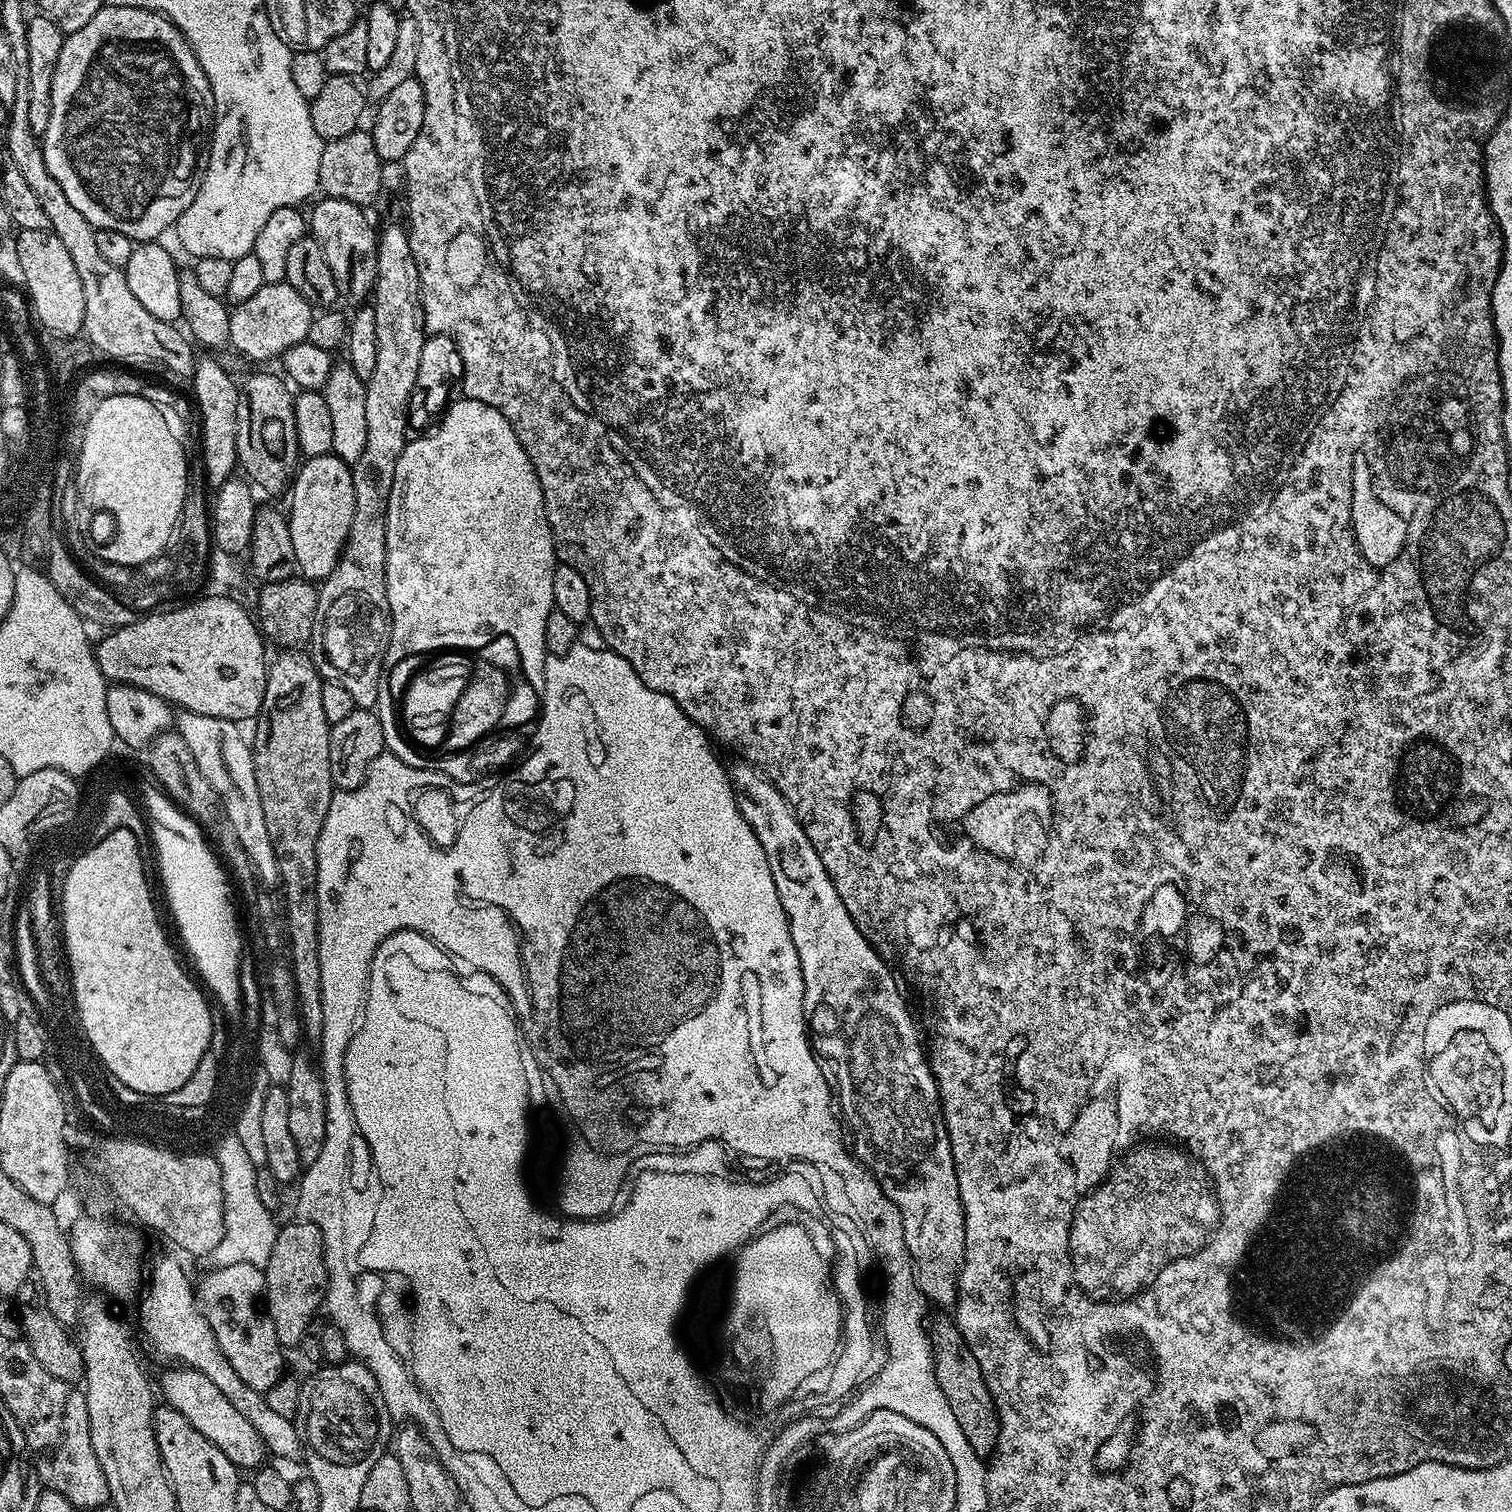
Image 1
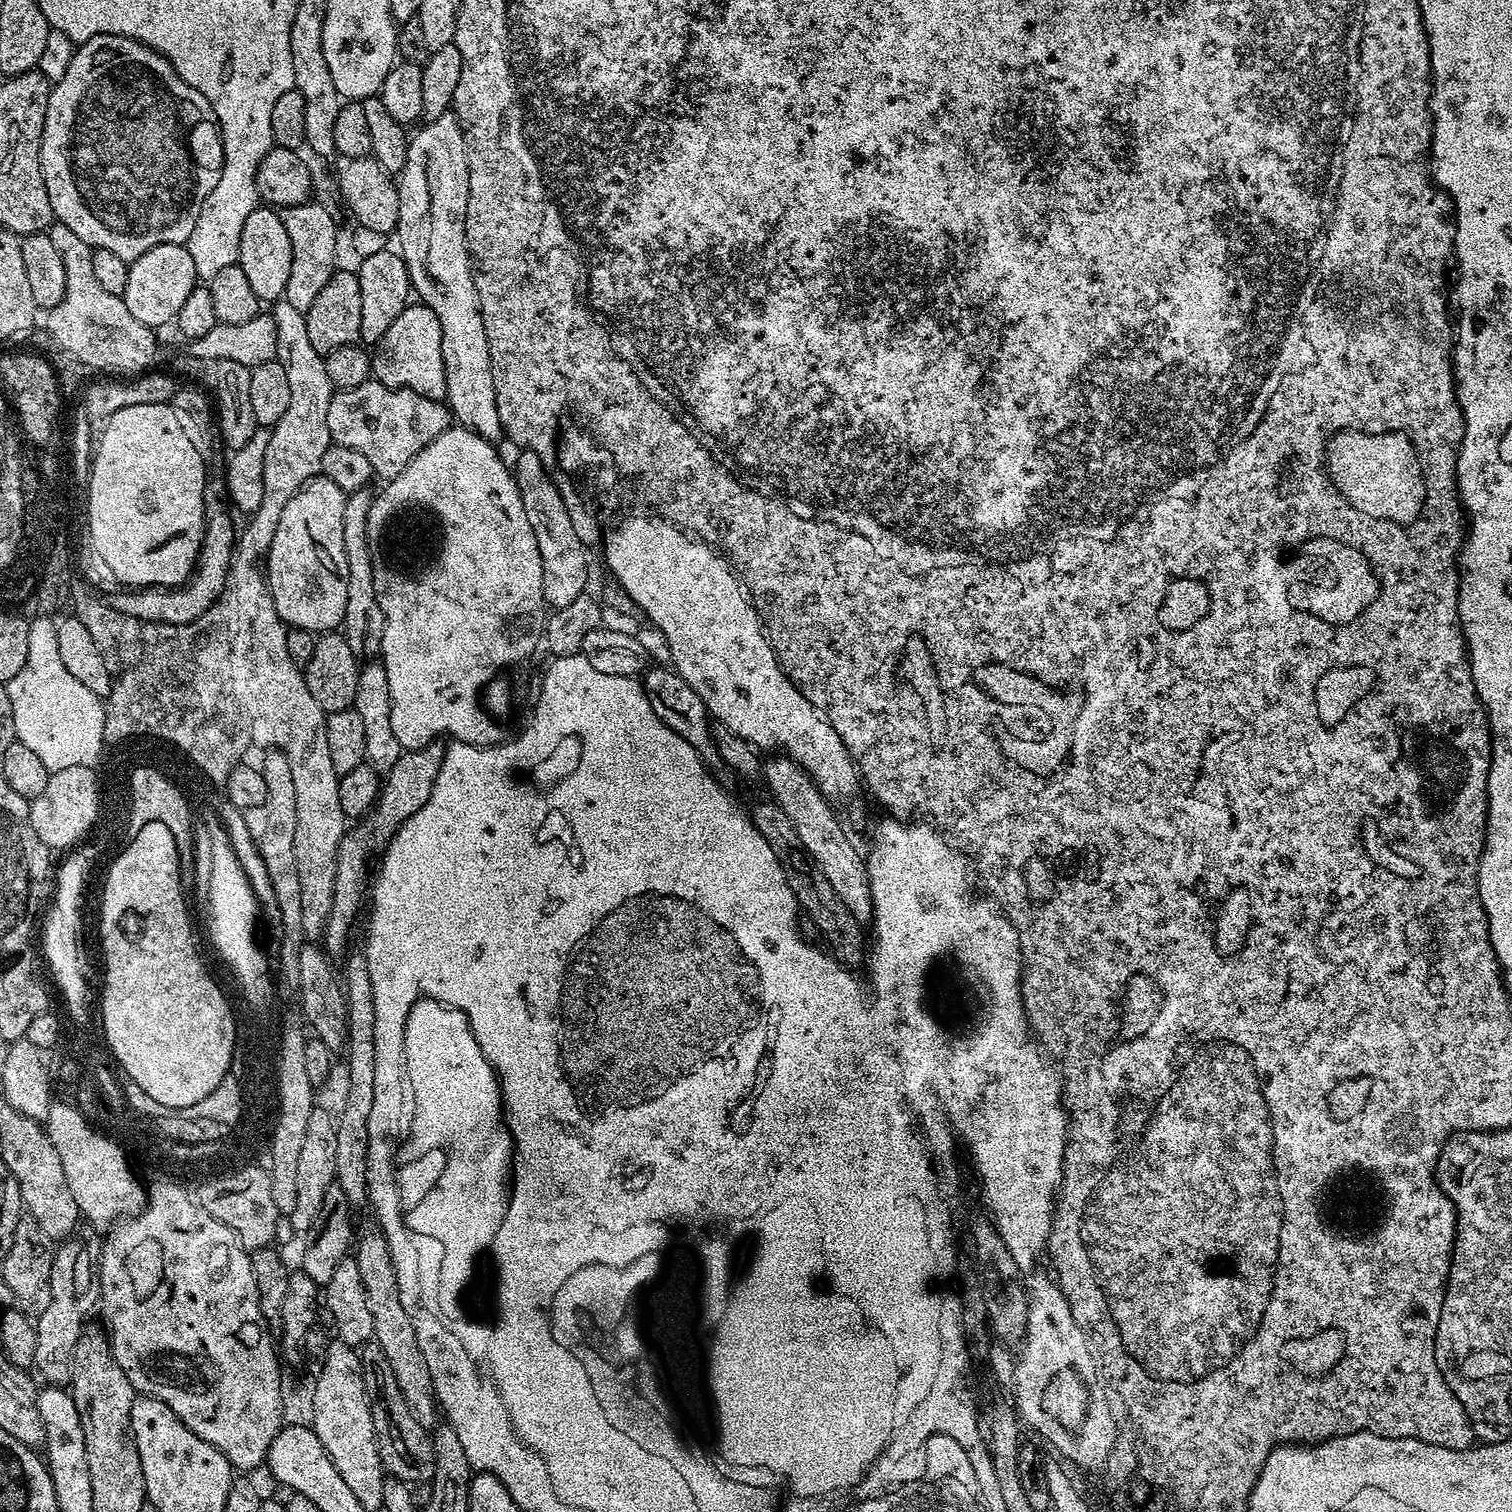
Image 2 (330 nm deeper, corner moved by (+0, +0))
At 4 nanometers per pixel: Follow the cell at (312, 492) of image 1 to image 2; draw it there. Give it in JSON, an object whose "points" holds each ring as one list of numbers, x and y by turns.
{"points":[[319,475,309,480,298,494,294,494,294,498,290,498,290,502,286,502,286,510,282,510,282,518,278,518,278,530,274,530,274,542,270,542,270,550,266,554,266,575,268,577,268,589,274,598,274,606,288,628,301,628,323,634,331,633,343,625,346,614,346,582,348,581,346,546,342,542,342,510,344,509,345,495,342,489,334,486,334,482,330,482,325,476]]}

